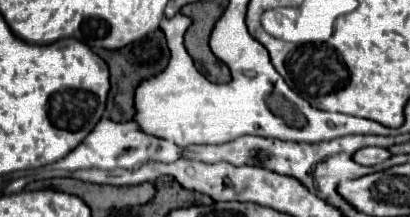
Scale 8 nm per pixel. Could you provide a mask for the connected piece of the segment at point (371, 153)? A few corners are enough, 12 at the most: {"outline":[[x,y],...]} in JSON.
{"outline":[[360,148],[354,162],[374,166],[392,154],[386,148]]}

